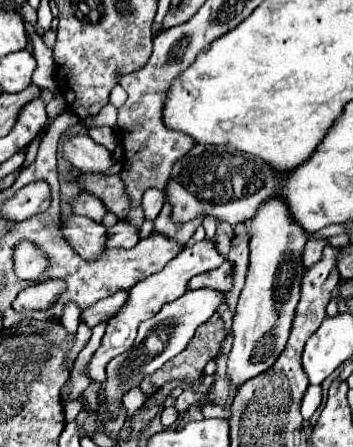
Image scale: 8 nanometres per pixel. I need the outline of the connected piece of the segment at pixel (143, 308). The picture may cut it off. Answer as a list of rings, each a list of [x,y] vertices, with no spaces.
[[[202,240],[202,242],[196,242],[194,246],[188,246],[184,248],[176,258],[172,258],[164,270],[140,280],[130,292],[128,292],[128,300],[126,304],[120,308],[120,312],[116,316],[112,316],[108,320],[108,326],[106,326],[106,334],[102,338],[102,344],[100,348],[94,352],[92,360],[88,362],[86,366],[86,374],[92,382],[104,382],[104,366],[108,364],[108,360],[112,360],[116,354],[122,354],[124,350],[128,350],[136,338],[136,330],[140,326],[140,322],[152,318],[164,304],[168,302],[174,302],[176,298],[180,298],[184,292],[186,292],[186,284],[192,276],[196,274],[202,274],[202,272],[208,272],[208,270],[214,270],[216,266],[220,266],[224,262],[224,258],[218,254],[216,246],[210,242],[210,240]]]

